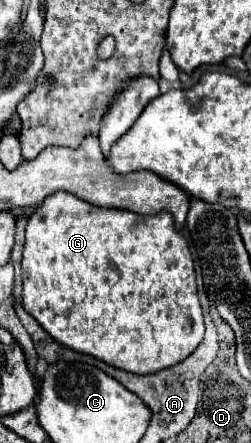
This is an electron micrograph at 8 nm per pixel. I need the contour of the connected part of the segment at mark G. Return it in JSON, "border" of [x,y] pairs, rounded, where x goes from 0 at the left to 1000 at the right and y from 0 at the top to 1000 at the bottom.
{"border":[[[227,433],[211,442],[187,442],[187,451],[124,483],[108,515],[100,515],[100,560],[92,560],[92,695],[179,740],[179,749],[227,767],[235,777],[363,799],[458,831],[482,831],[498,840],[530,844],[602,844],[649,831],[673,831],[689,822],[729,817],[809,767],[817,731],[809,731],[809,709],[785,673],[785,650],[777,650],[777,609],[769,609],[769,587],[753,569],[745,542],[697,519],[689,488],[673,479],[633,479],[610,488],[562,488],[514,474],[466,474],[466,470],[394,470],[371,460],[347,460],[339,451],[267,438],[267,433]]]}

